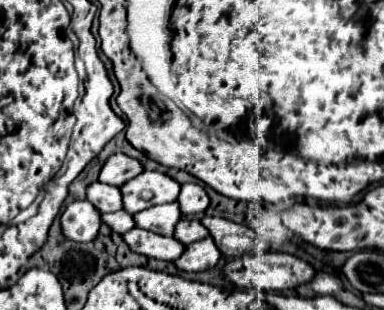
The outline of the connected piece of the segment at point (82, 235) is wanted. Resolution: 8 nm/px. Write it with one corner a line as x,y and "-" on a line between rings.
73,201
61,213
59,223
67,239
77,241
77,243
87,243
93,237
97,237
97,231
101,227
101,215
95,211
91,203

